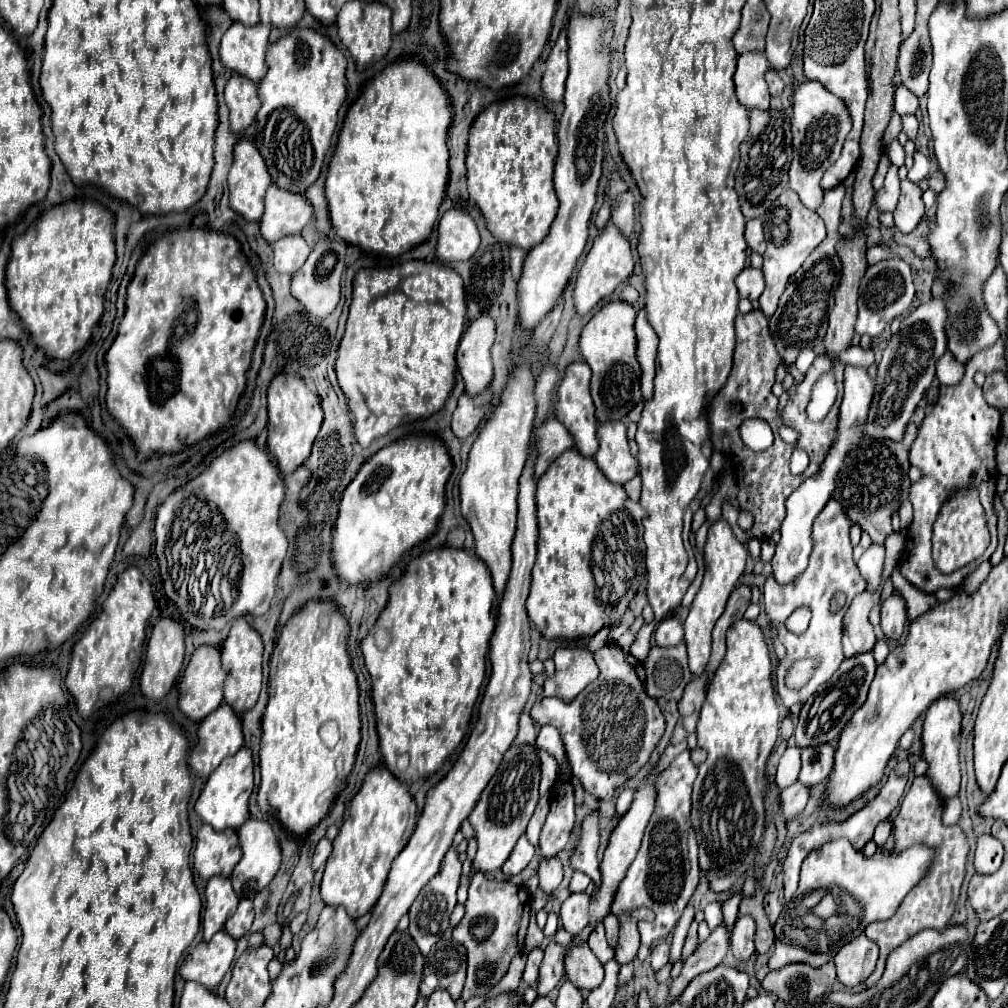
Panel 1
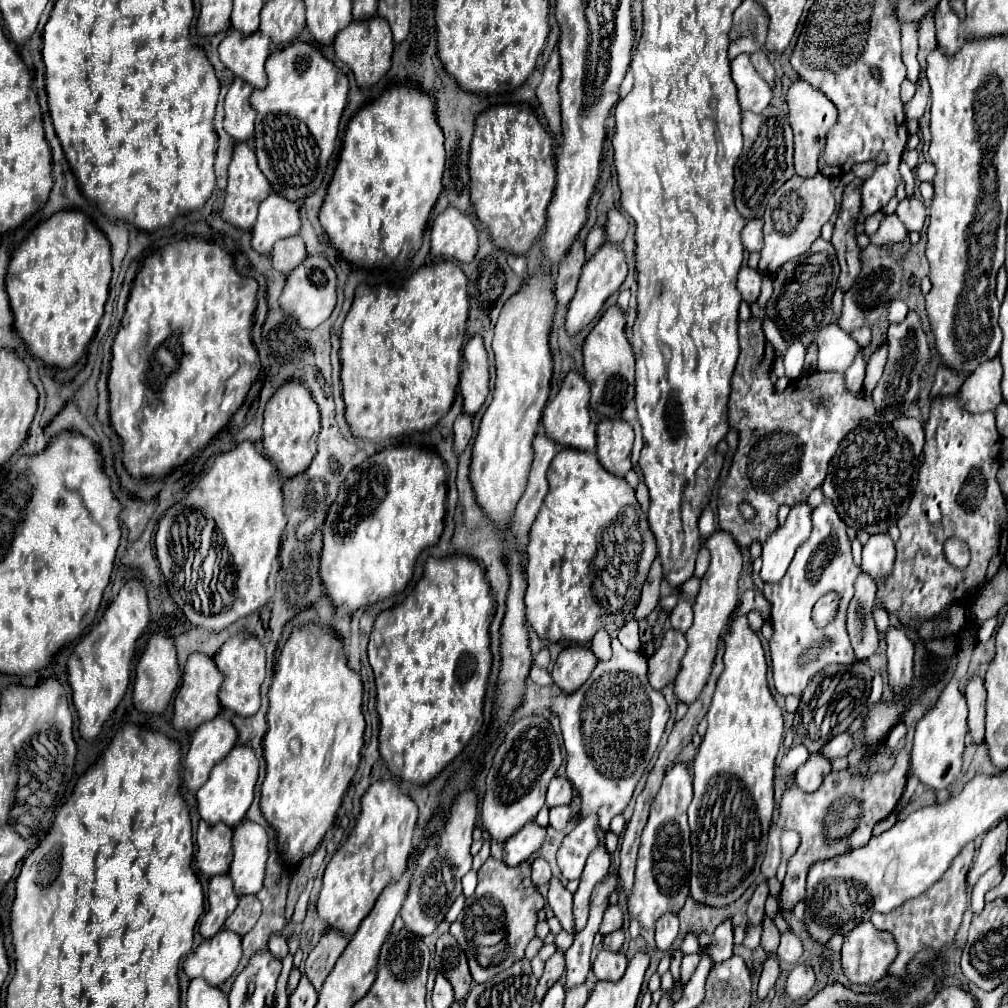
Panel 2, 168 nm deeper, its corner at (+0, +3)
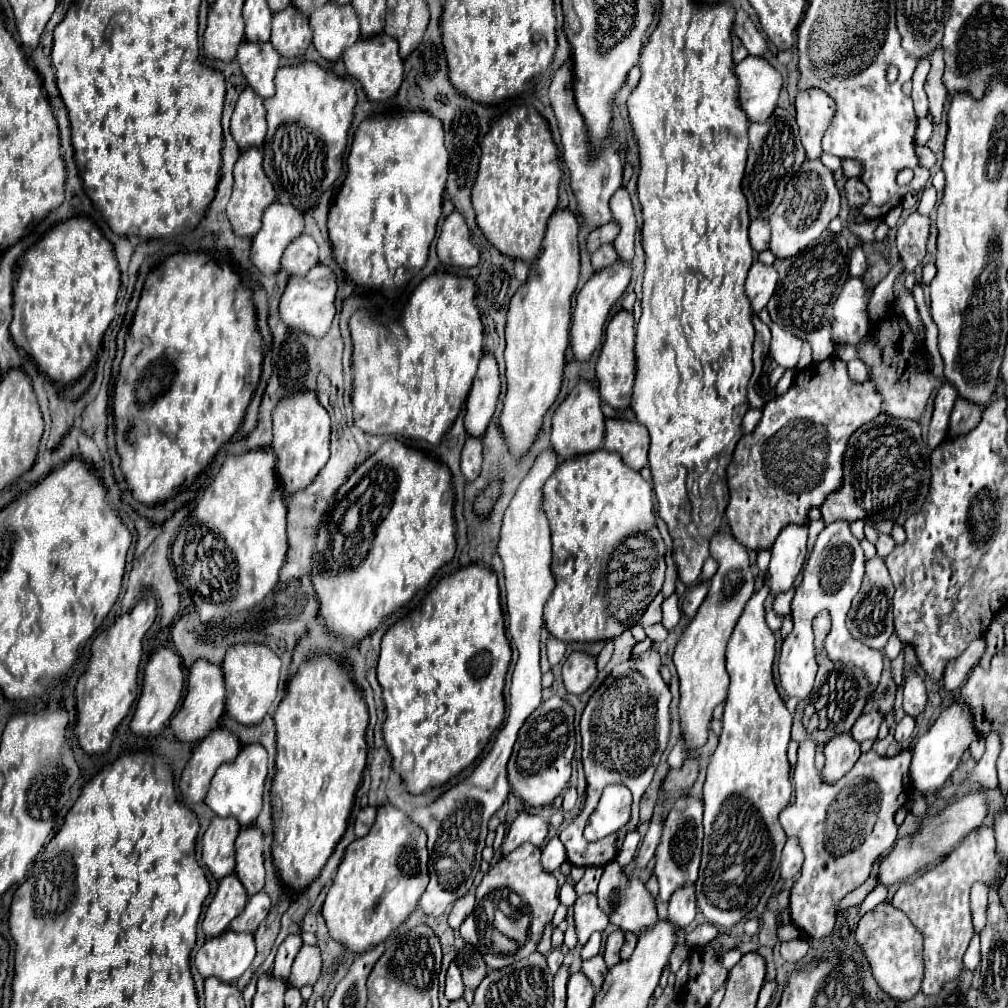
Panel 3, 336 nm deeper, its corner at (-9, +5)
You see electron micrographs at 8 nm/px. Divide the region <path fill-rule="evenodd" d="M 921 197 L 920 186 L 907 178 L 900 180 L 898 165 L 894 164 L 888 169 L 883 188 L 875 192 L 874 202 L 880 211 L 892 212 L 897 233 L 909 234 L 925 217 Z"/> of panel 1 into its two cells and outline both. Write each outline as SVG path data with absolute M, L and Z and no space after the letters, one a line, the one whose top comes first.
M894 164L888 169L883 188L875 192L874 202L880 211L895 211L900 196L900 179L898 165Z
M907 178L900 180L900 196L895 211L892 212L897 233L911 233L925 217L926 208L921 197L922 189L918 184Z

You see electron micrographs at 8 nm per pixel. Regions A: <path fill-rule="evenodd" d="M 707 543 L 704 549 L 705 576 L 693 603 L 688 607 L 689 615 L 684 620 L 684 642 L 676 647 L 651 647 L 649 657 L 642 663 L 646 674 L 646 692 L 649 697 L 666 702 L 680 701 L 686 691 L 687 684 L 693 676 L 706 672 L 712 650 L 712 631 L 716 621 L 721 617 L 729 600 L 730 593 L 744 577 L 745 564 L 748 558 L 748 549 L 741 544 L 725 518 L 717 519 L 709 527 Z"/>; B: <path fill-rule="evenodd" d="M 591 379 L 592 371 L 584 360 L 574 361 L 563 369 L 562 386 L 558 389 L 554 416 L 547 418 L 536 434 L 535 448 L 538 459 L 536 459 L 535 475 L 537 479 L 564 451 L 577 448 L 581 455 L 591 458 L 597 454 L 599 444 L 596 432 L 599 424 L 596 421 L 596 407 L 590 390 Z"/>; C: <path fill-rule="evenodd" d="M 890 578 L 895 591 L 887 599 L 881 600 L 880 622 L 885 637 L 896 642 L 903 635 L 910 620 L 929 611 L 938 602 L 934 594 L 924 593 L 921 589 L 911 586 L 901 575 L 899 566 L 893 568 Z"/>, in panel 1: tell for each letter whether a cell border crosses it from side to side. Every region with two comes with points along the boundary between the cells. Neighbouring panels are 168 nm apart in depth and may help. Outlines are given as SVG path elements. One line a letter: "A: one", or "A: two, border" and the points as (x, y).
A: two, border (684, 642), (687, 652), (687, 663), (694, 675)
B: two, border (554, 415), (572, 437), (574, 447)
C: two, border (895, 591), (902, 596), (909, 620)

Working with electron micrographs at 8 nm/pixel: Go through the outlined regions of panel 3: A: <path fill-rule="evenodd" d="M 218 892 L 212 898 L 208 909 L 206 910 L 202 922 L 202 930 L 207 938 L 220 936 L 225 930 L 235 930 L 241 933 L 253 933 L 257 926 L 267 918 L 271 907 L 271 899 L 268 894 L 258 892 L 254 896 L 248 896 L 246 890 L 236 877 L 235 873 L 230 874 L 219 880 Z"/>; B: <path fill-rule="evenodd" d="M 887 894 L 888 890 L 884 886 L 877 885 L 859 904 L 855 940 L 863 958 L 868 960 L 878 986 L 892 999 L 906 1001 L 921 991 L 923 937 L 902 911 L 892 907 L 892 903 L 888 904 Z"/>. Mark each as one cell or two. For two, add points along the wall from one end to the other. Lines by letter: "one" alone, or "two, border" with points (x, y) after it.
A: two, border (249, 896), (244, 907), (229, 923), (229, 928)
B: two, border (885, 901), (881, 901), (858, 918)

